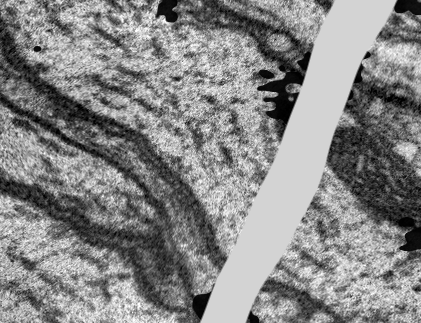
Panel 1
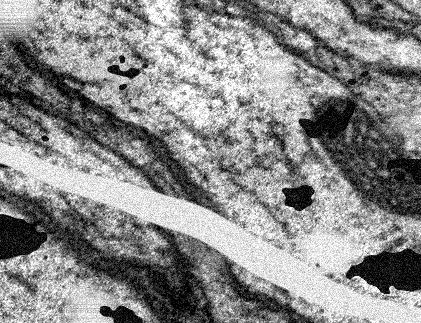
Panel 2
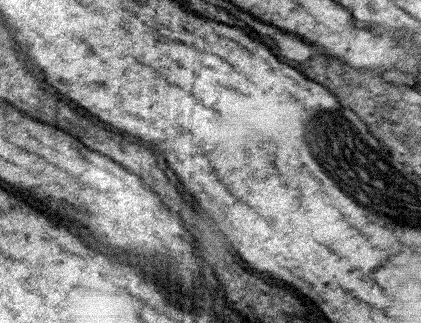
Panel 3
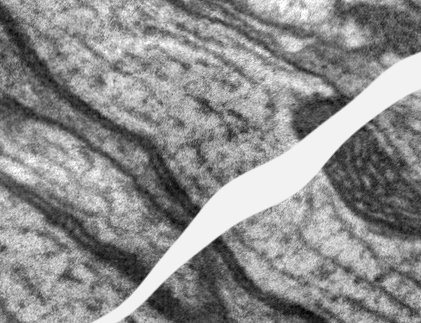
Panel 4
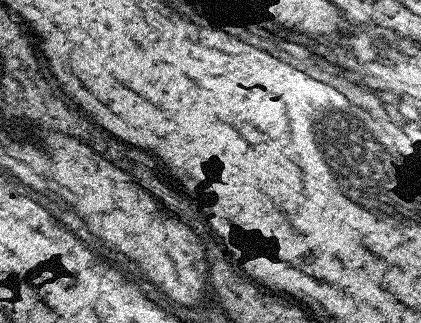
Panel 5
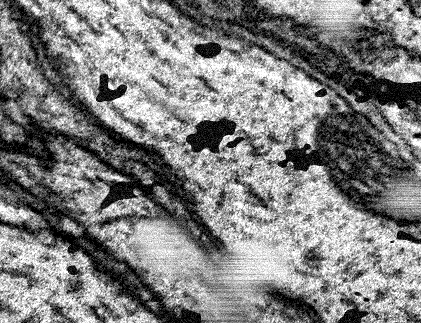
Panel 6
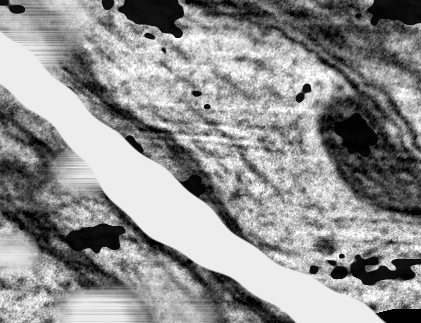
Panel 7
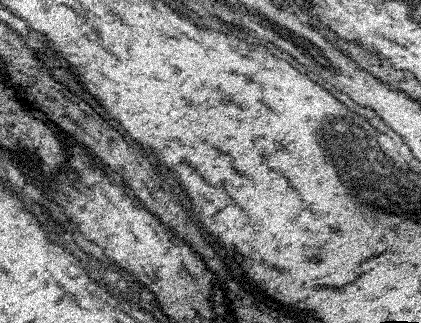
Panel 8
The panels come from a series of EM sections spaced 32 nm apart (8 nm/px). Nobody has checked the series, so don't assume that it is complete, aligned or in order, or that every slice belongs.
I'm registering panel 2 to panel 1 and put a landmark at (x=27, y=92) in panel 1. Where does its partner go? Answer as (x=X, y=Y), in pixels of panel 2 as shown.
(x=57, y=97)

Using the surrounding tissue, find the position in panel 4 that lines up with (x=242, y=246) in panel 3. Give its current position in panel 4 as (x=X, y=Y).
(x=248, y=264)

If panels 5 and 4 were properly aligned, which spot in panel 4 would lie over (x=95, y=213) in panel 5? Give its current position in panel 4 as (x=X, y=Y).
(x=88, y=214)

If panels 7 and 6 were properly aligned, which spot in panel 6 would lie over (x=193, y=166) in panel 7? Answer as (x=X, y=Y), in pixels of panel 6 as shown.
(x=179, y=185)

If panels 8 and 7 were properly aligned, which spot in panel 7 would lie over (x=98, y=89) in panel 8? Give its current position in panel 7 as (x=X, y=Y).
(x=108, y=79)

